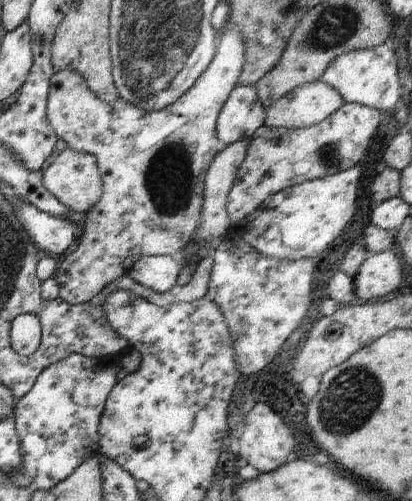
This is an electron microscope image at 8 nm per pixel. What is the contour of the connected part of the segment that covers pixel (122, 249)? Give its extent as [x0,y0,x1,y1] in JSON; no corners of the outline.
[46,24,244,305]

